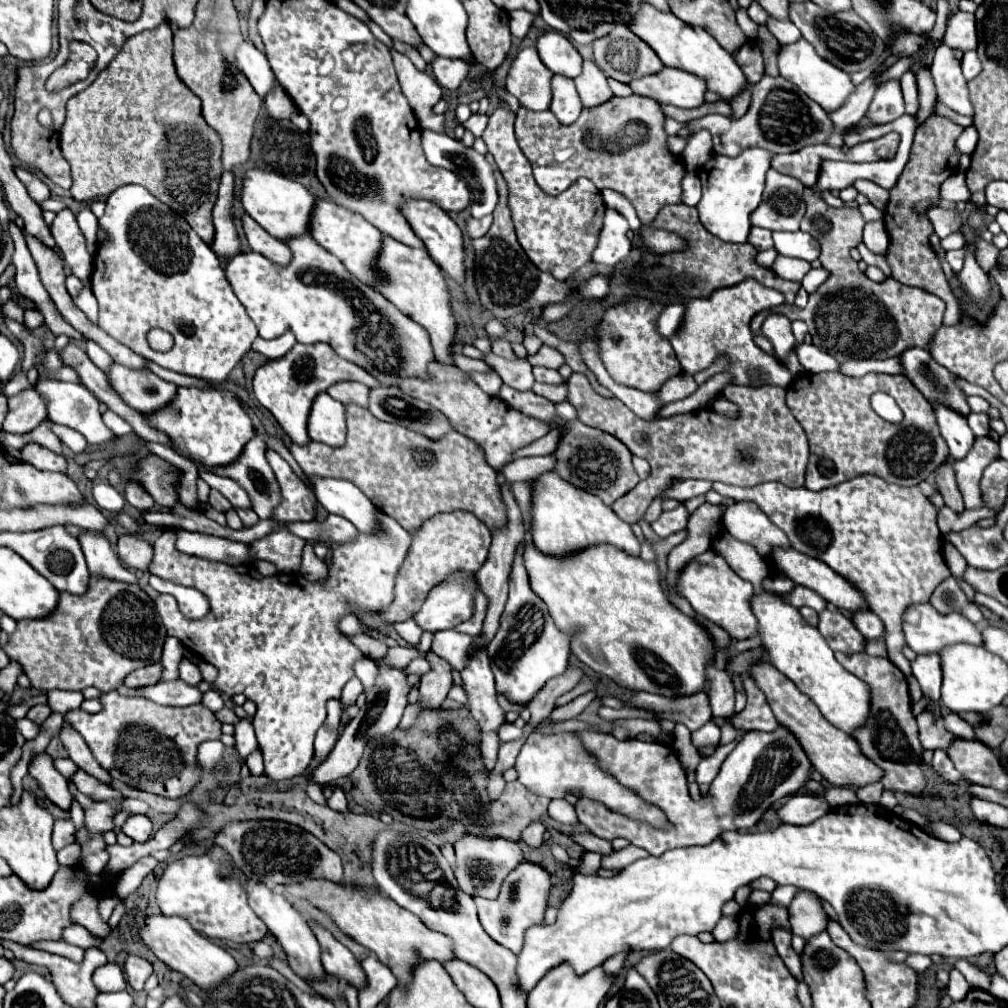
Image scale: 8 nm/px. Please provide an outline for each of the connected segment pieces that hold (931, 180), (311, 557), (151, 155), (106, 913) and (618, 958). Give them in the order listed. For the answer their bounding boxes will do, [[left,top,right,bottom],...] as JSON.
[[885,115,963,325],[299,543,327,581],[61,23,221,243],[98,895,119,923],[603,953,629,975]]

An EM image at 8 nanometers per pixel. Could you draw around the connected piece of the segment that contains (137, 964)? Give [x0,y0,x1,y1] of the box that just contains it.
[125,955,153,991]

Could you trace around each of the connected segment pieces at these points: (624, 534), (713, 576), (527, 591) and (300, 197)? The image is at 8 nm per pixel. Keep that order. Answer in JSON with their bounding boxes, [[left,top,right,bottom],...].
[[533,471,641,557],[677,551,757,639],[487,543,569,721],[241,169,315,243]]

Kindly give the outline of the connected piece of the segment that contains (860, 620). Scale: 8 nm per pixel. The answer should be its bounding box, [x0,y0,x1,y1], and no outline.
[853,611,883,639]

